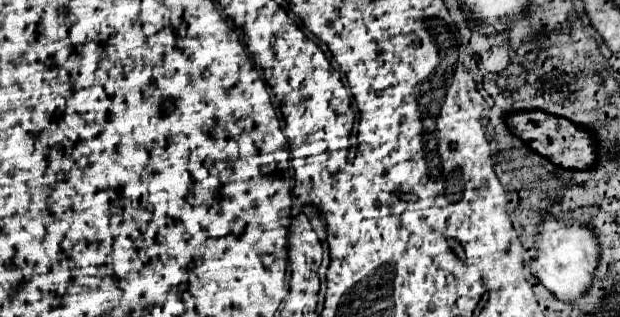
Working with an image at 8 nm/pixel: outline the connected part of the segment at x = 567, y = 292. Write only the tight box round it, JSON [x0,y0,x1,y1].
[531,219,599,301]

